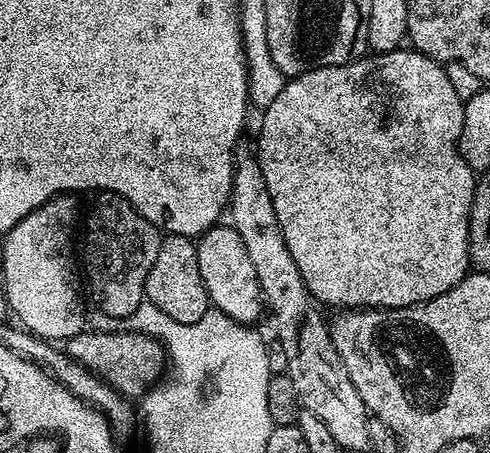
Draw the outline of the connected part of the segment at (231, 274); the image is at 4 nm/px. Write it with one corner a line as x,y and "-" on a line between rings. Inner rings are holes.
217,225
199,236
195,245
198,253
198,273
202,273
202,285
206,285
209,304
234,321
255,324
260,310
265,310
266,303
260,294
254,264
246,254
242,237
238,237
231,225

